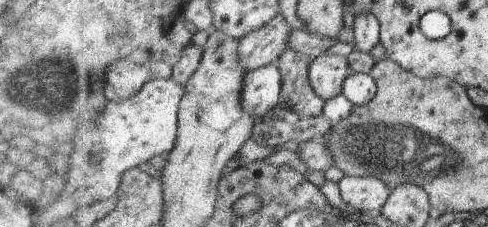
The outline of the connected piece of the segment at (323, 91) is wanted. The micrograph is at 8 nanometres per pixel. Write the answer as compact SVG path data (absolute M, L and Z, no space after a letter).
M323 55L316 58L310 71L316 93L325 100L341 95L349 74L349 60L340 55Z

